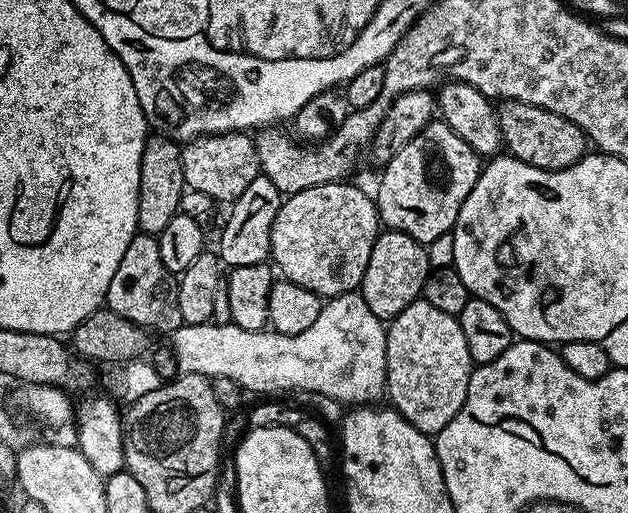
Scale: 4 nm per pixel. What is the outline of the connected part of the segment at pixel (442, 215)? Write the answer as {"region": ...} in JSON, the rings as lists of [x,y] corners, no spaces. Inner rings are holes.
{"region":[[[435,118],[421,125],[423,128],[401,147],[395,151],[389,160],[385,161],[382,172],[382,181],[376,191],[376,203],[378,206],[378,219],[387,229],[403,232],[412,238],[416,238],[421,244],[429,246],[434,239],[439,238],[445,232],[451,231],[460,214],[460,206],[464,206],[464,198],[476,186],[480,171],[480,158],[441,119]]]}

